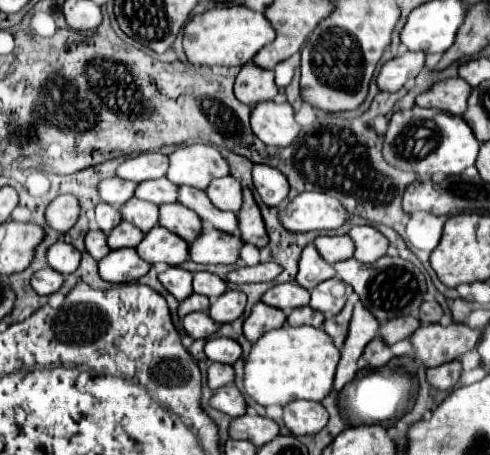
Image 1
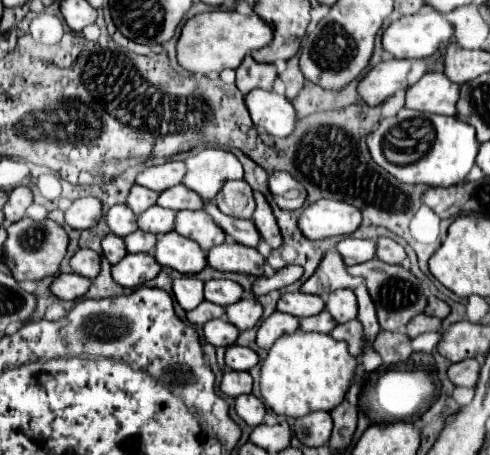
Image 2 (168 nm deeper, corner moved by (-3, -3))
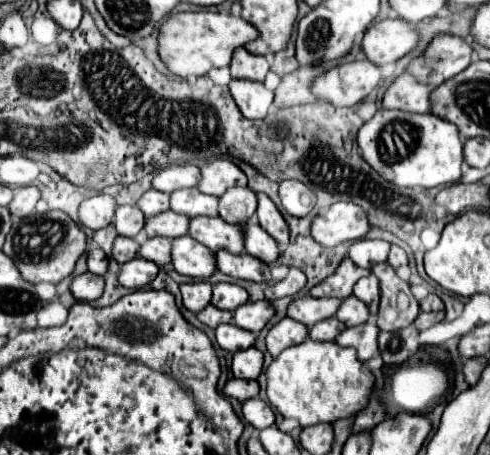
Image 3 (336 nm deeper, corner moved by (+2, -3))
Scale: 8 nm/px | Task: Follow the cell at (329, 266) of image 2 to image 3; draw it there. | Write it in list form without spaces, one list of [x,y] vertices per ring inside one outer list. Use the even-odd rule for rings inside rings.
[[[343,258],[339,262],[339,266],[335,268],[335,272],[331,276],[327,276],[321,284],[315,284],[309,294],[313,298],[323,298],[323,296],[333,296],[333,298],[347,298],[351,292],[353,292],[353,286],[359,278],[363,276],[369,276],[371,272],[369,270],[361,270],[361,268],[355,268],[351,264],[349,258]]]

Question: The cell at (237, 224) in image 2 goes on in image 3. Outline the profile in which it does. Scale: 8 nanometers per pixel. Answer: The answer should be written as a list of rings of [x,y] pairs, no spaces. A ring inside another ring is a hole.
[[[245,224],[243,240],[245,240],[245,252],[251,256],[257,256],[265,264],[273,262],[279,256],[275,240],[259,224]]]

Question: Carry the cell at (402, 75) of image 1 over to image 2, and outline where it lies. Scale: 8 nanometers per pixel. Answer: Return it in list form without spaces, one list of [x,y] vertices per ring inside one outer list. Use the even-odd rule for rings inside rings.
[[[396,58],[376,64],[358,82],[358,96],[368,106],[382,104],[396,90],[406,90],[408,88],[406,74],[408,74],[410,66],[412,66],[410,60],[396,60]]]

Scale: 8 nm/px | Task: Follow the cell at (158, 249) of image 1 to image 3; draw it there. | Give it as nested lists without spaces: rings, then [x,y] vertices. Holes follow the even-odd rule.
[[[189,236],[171,240],[171,264],[179,274],[201,280],[217,270],[213,252]]]

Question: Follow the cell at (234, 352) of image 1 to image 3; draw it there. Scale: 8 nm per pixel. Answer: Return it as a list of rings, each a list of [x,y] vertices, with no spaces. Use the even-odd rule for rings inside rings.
[[[255,348],[239,350],[233,354],[231,362],[231,372],[235,378],[257,378],[263,368],[263,354]]]

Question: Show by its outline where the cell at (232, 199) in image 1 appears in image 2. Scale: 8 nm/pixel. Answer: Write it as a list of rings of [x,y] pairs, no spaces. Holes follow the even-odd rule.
[[[228,180],[216,196],[216,206],[220,212],[234,218],[250,218],[256,210],[256,200],[252,188],[244,180]]]

